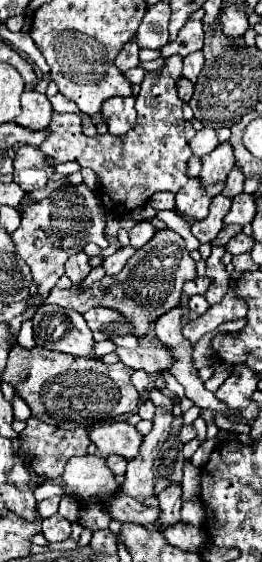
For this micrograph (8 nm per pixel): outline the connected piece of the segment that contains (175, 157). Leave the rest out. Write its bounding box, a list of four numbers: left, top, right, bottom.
[39,55,193,213]

